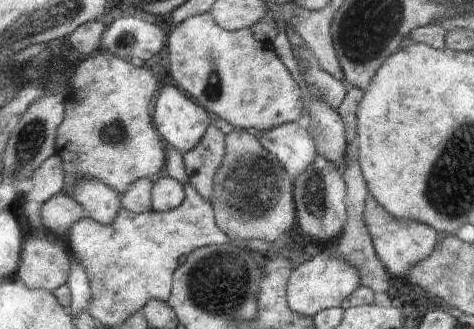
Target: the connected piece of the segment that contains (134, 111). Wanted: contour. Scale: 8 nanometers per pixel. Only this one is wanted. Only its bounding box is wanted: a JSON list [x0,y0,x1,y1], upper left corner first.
[56,50,169,196]

